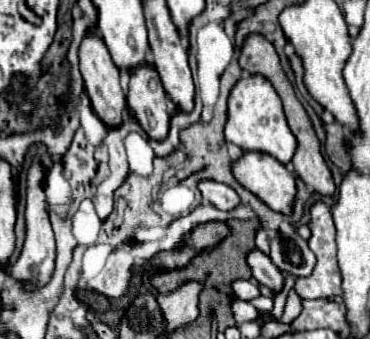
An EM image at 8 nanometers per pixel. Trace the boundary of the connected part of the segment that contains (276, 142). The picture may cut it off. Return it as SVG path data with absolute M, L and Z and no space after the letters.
M261 75L241 77L233 85L233 91L229 95L229 115L227 115L227 123L225 123L225 139L247 151L269 153L275 159L279 159L281 163L291 161L291 157L297 149L297 141L287 127L281 99L265 77L261 77Z

